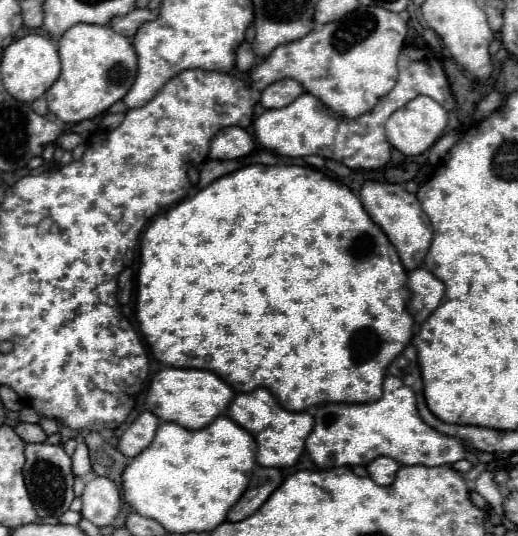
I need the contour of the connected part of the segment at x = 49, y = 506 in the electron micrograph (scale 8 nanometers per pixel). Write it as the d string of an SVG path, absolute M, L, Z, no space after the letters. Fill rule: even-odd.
M35 442L25 444L25 466L23 466L23 478L25 486L29 490L29 496L33 500L33 506L37 514L43 516L55 516L59 518L63 512L69 510L69 504L73 502L73 470L71 470L71 458L65 454L61 444L47 444L47 442Z

